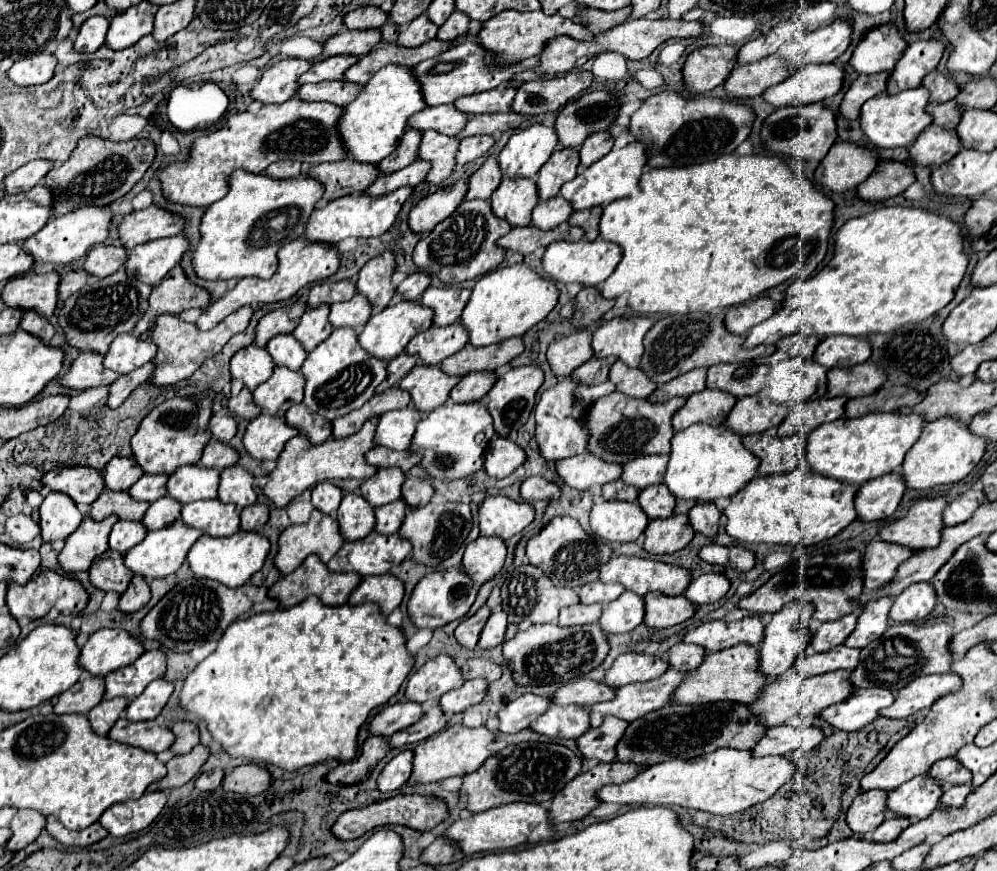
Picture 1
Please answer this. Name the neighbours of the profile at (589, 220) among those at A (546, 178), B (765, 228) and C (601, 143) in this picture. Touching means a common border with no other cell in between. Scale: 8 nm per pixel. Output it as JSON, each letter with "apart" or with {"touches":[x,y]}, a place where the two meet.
{"A":"apart","B":{"touches":[598,223]},"C":"apart"}

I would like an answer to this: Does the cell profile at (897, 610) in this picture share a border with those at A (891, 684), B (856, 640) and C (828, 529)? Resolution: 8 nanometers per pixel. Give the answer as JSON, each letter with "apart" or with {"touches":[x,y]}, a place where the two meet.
{"A":{"touches":[909,621]},"B":{"touches":[889,611]},"C":"apart"}

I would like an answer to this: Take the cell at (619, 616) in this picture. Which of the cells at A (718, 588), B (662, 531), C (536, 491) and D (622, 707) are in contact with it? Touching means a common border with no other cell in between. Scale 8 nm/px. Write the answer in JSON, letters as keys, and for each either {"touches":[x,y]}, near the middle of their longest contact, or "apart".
{"A":"apart","B":"apart","C":"apart","D":"apart"}

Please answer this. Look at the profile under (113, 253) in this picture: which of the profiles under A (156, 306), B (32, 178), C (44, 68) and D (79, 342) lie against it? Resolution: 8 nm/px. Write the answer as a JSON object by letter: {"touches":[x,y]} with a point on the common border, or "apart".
{"A":"apart","B":"apart","C":"apart","D":{"touches":[107,275]}}

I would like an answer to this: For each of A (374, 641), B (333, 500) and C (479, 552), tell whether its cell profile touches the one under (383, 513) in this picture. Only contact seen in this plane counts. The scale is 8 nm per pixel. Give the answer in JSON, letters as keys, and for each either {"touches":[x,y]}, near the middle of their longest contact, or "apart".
{"A":"apart","B":"apart","C":"apart"}

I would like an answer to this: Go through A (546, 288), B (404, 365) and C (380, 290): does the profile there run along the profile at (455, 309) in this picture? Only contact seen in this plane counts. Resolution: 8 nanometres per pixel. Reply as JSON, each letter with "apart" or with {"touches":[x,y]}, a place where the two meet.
{"A":{"touches":[465,305]},"B":"apart","C":"apart"}

